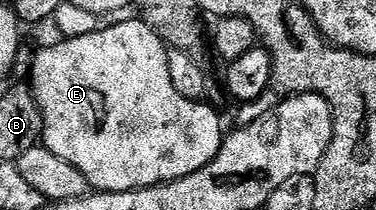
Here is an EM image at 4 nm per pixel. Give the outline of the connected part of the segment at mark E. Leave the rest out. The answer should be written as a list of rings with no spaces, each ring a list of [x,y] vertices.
[[[140,18],[127,20],[115,24],[113,27],[102,26],[99,31],[87,33],[86,36],[74,39],[62,38],[58,42],[43,48],[41,52],[38,50],[33,57],[31,90],[34,97],[37,98],[37,104],[45,122],[43,146],[51,149],[51,153],[63,157],[63,161],[71,161],[71,165],[75,165],[75,169],[79,169],[79,173],[83,173],[83,177],[87,177],[89,186],[94,192],[123,193],[124,191],[138,191],[144,187],[157,187],[160,183],[170,183],[203,169],[219,153],[223,142],[220,117],[208,107],[208,102],[179,97],[175,85],[171,85],[171,73],[167,70],[167,57],[169,56],[167,45],[153,32],[152,26],[148,22],[142,21]]]

